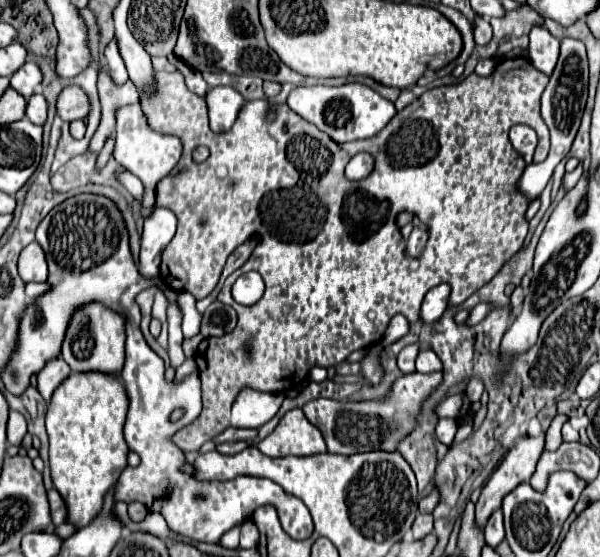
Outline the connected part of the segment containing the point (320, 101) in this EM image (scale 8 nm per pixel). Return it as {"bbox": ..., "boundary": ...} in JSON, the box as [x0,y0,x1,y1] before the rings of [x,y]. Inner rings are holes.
{"bbox":[287,82,397,144],"boundary":[[[349,82],[343,86],[299,86],[289,94],[287,104],[301,118],[329,134],[337,144],[375,136],[397,112],[393,102],[359,82]]]}

